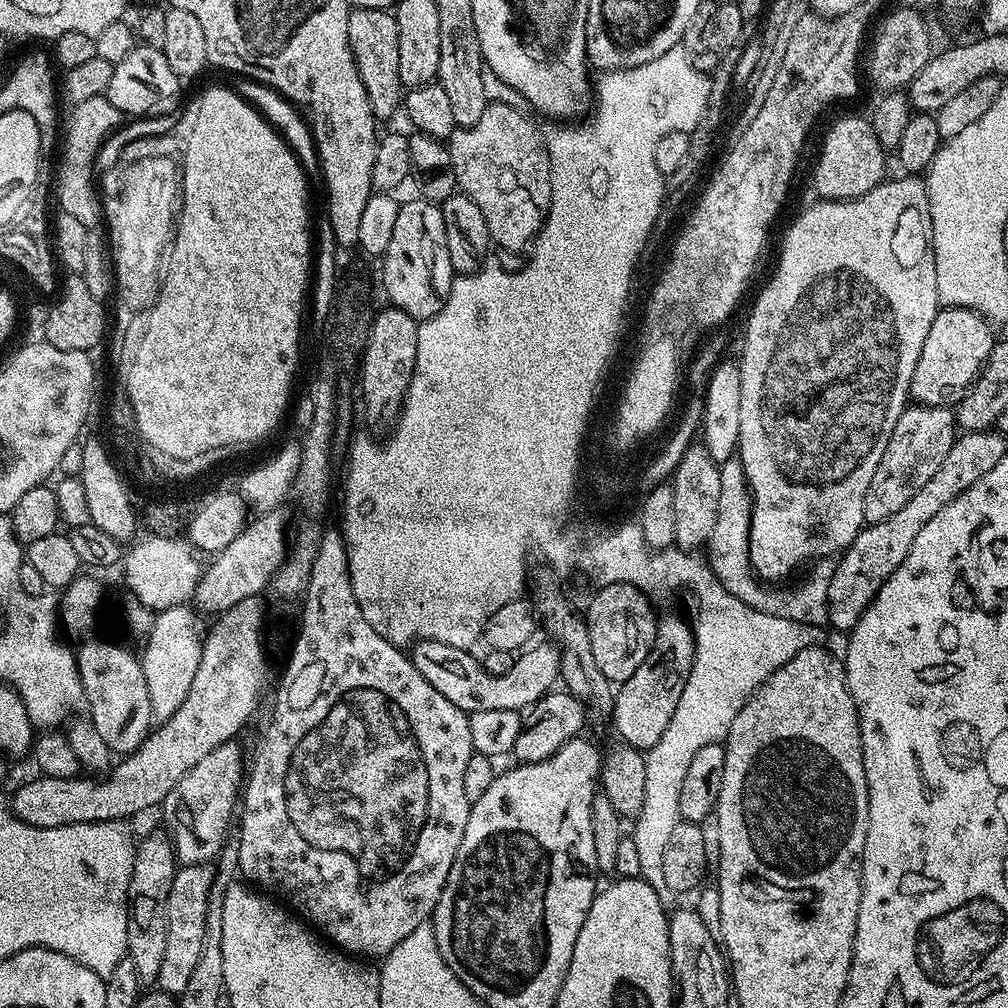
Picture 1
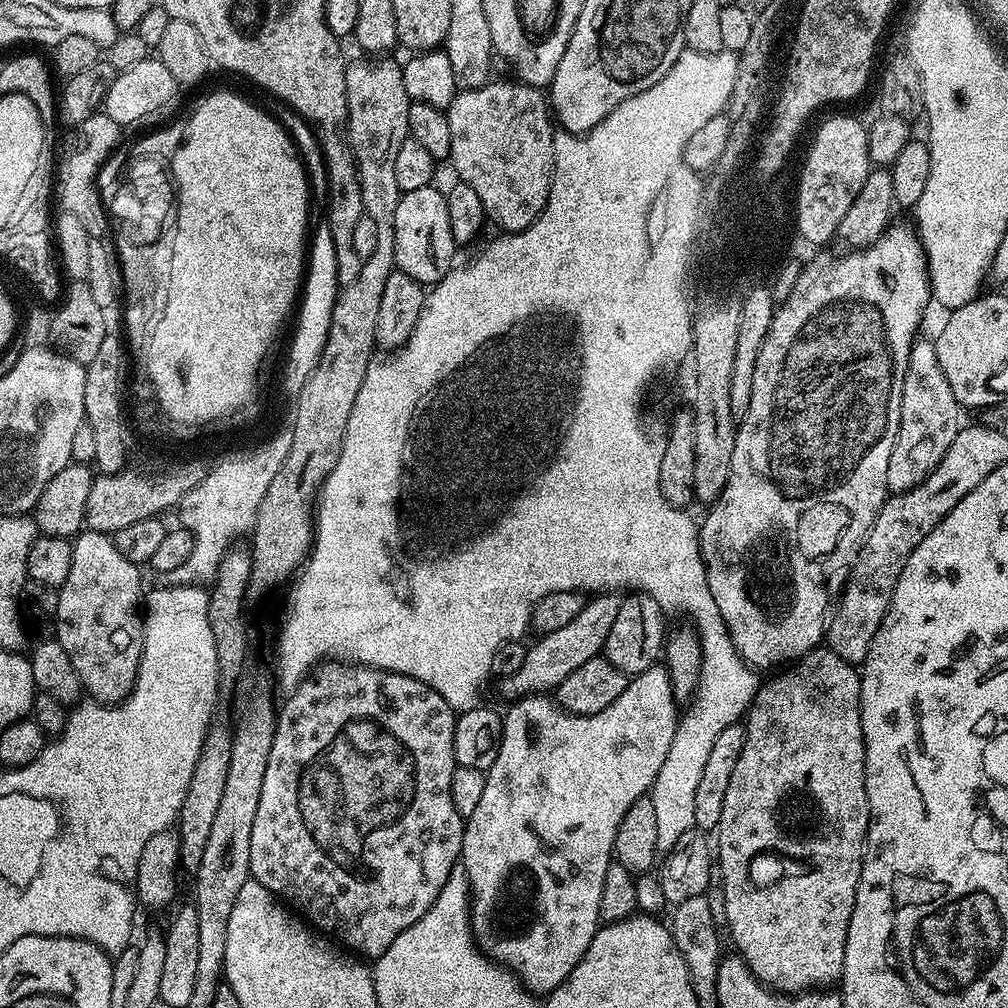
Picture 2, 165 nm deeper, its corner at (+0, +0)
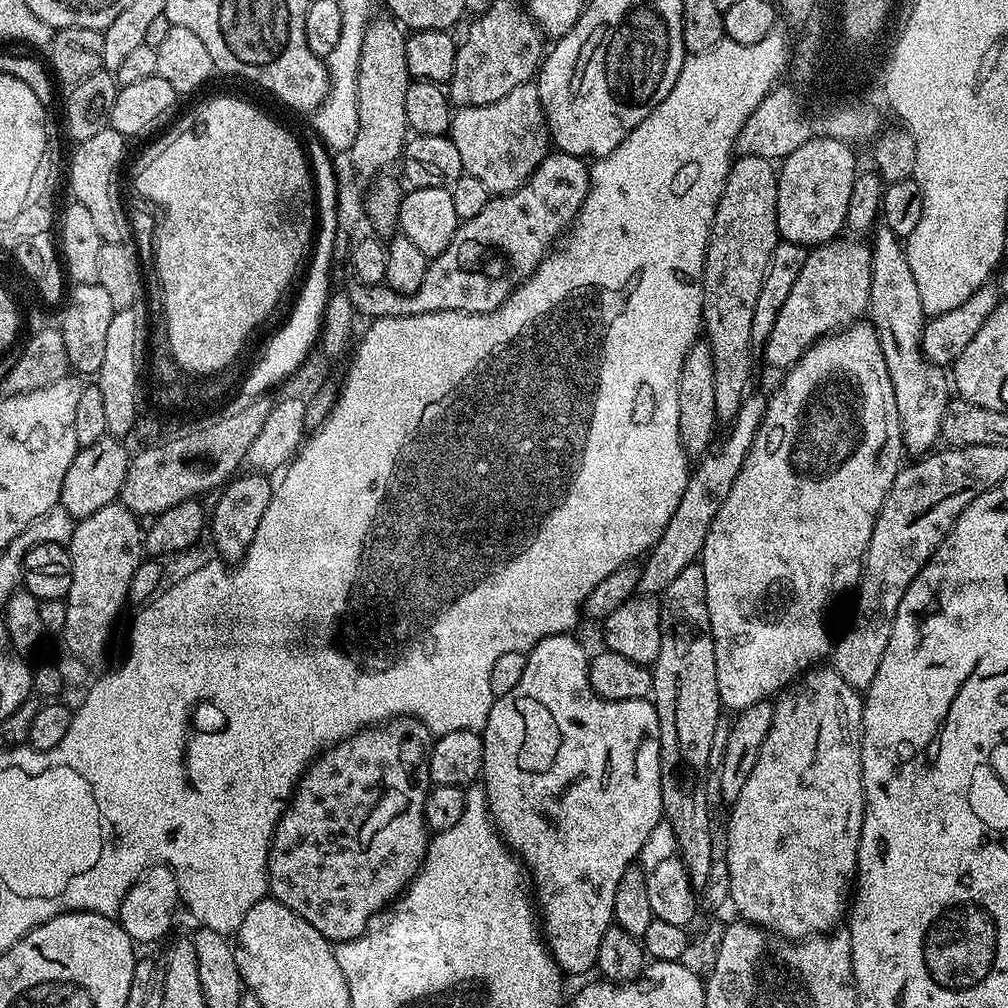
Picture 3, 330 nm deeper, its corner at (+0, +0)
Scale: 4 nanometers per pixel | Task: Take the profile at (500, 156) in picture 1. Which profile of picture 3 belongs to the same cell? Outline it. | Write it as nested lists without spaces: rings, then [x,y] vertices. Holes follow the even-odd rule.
[[[532,82],[519,84],[514,86],[514,90],[510,90],[510,94],[506,94],[506,98],[498,98],[498,102],[469,108],[457,107],[452,118],[450,139],[454,142],[454,146],[458,146],[458,154],[462,157],[465,173],[478,178],[478,182],[486,186],[489,194],[518,190],[531,178],[536,167],[548,157],[550,151],[548,123],[544,117],[539,87]]]

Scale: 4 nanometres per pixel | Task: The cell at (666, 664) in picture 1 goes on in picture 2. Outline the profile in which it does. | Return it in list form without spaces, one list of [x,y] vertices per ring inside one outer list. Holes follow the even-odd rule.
[[[653,666],[641,672],[639,676],[631,677],[626,690],[622,690],[622,694],[618,694],[618,698],[598,714],[579,716],[573,712],[566,712],[548,694],[522,696],[513,699],[509,704],[512,705],[509,706],[508,713],[505,711],[502,716],[504,725],[500,731],[498,758],[494,758],[494,766],[488,768],[484,777],[482,799],[479,800],[474,814],[466,817],[464,845],[460,857],[463,871],[468,873],[472,924],[479,947],[497,964],[507,968],[509,972],[515,972],[520,983],[529,992],[547,994],[568,977],[574,966],[578,966],[597,928],[601,927],[602,882],[606,882],[606,870],[614,863],[612,847],[618,834],[618,826],[622,826],[629,810],[651,793],[654,778],[658,778],[658,770],[662,770],[662,762],[666,762],[666,754],[670,754],[670,742],[674,742],[678,723],[678,701],[672,696],[672,683],[667,667]]]

